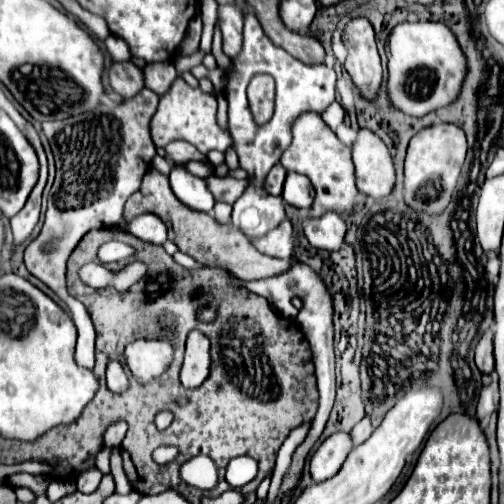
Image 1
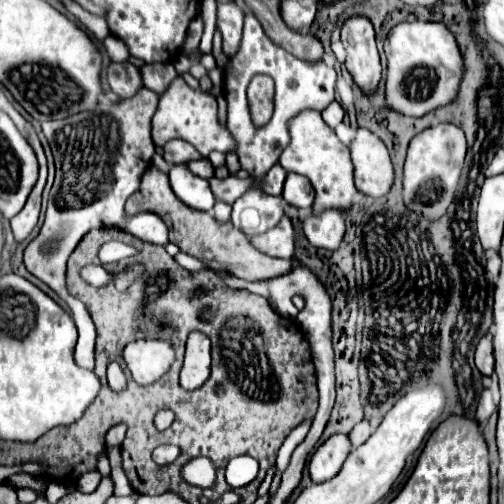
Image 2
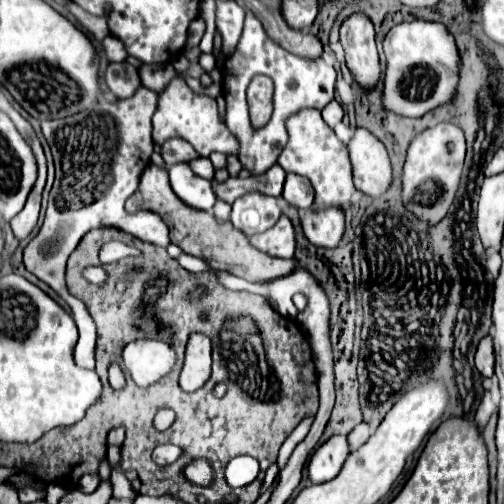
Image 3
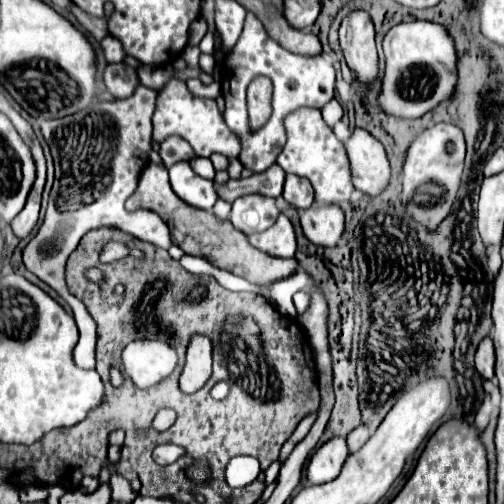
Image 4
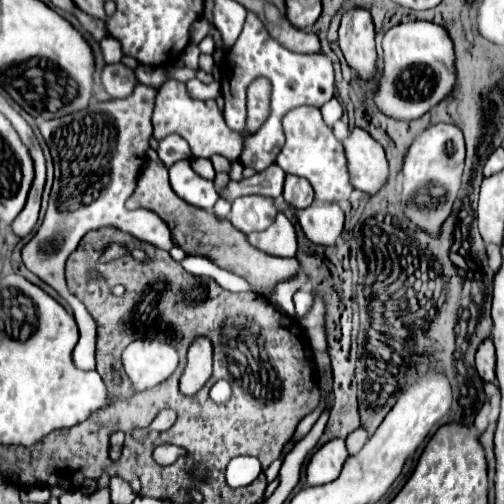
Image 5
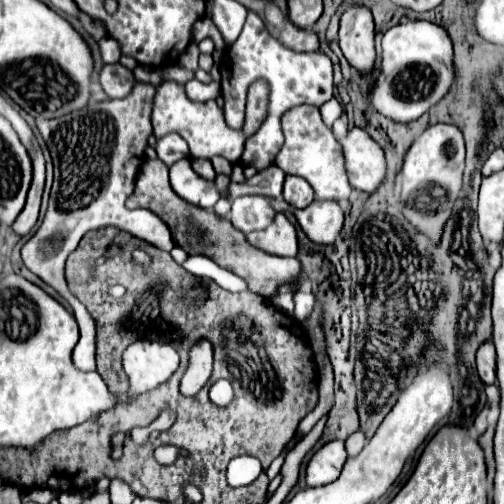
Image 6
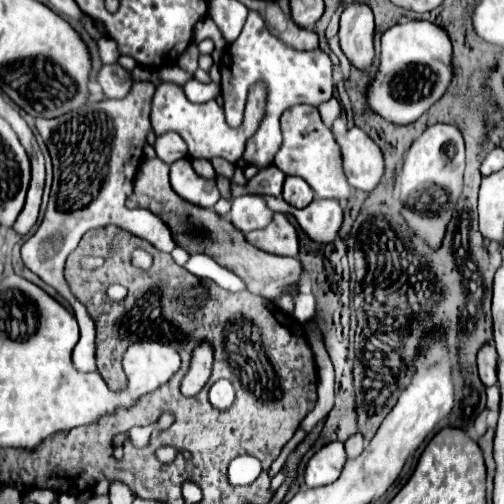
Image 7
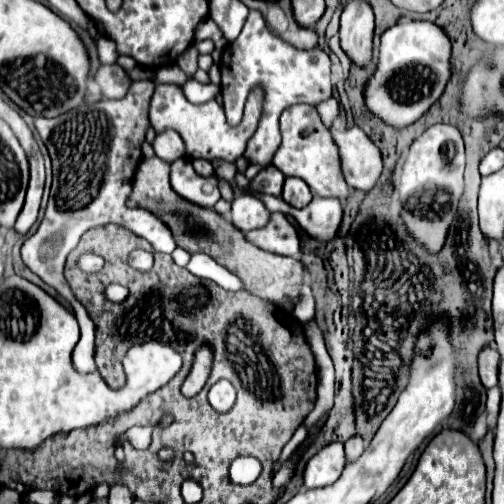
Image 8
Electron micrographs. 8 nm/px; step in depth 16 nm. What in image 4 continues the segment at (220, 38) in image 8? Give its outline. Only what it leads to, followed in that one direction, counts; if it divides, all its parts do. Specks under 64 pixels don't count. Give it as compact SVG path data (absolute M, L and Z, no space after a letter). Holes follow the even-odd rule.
M198 18L192 26L190 26L190 40L188 44L198 44L208 32L208 22L204 18Z

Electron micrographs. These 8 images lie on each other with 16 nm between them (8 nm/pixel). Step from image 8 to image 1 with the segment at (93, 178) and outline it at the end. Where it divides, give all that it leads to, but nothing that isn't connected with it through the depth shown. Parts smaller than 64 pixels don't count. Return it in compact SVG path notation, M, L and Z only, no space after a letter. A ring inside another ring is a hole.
M142 88L134 98L120 102L116 108L102 108L98 112L82 112L66 120L44 122L42 130L52 146L56 160L56 180L48 198L46 220L40 234L26 246L24 264L30 274L52 288L70 308L72 320L78 328L76 344L76 364L88 370L94 368L94 340L96 330L86 312L84 304L68 294L66 290L66 260L92 228L112 228L122 226L126 232L150 244L164 244L168 240L168 230L158 216L136 216L132 220L124 218L124 202L140 188L142 176L152 164L156 146L150 138L150 120L158 106L158 94Z

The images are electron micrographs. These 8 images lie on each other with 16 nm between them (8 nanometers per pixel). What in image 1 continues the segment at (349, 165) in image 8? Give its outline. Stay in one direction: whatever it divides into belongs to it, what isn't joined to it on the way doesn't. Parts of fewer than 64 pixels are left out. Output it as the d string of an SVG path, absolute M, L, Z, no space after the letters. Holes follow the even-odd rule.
M360 128L350 150L356 168L358 190L372 198L388 196L396 176L386 144L370 130Z

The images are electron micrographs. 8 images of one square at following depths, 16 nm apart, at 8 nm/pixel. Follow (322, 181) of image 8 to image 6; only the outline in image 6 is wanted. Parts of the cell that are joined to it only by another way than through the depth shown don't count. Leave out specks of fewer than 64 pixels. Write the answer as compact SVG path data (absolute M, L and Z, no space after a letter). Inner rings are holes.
M298 106L282 116L284 144L276 154L274 164L292 176L302 176L314 188L316 200L348 200L352 186L348 184L344 170L342 148L336 142L332 130L322 122L316 106Z

